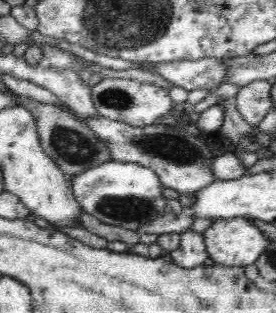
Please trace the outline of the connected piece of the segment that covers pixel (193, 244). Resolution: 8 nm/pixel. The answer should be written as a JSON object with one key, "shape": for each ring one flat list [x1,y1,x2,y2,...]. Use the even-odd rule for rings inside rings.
{"shape":[[197,231,182,232,181,247,171,252,171,259,179,265,187,268,197,267,209,259,210,255,207,251,207,242,205,242,205,233,197,233]]}

